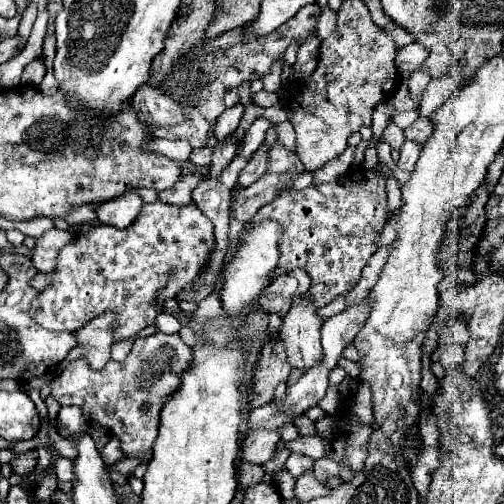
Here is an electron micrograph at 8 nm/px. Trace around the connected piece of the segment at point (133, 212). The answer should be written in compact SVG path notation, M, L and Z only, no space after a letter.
M129 191L107 203L101 203L97 207L97 219L105 225L125 229L135 221L141 207L143 207L143 199L137 195L137 191Z

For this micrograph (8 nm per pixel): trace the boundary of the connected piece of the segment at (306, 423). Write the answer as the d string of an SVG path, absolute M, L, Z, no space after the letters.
M307 415L297 417L295 419L295 425L297 425L297 429L299 429L301 435L315 435L315 423Z

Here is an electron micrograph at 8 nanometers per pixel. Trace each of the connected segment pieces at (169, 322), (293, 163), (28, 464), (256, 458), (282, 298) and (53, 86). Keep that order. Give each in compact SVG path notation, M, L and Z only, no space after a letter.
M162 313L156 319L157 330L161 330L166 334L179 334L181 324L174 316L168 313Z
M277 141L269 151L269 169L267 171L269 173L287 173L287 171L303 173L305 169L303 169L303 163L299 161L299 157Z
M29 451L29 453L23 453L23 455L15 457L15 459L11 461L11 465L13 465L13 473L25 477L25 475L27 475L29 471L33 471L35 465L37 465L37 451Z
M257 427L249 431L241 443L241 459L251 463L265 463L267 459L271 459L277 443L281 441L281 429L283 427L275 429Z
M293 269L291 273L279 275L277 279L271 281L271 285L263 291L261 295L261 305L269 313L277 311L285 315L291 309L291 303L299 293L303 295L305 289L311 287L311 279L305 269Z
M47 71L47 75L43 77L43 81L41 81L41 85L39 85L39 91L41 93L47 93L47 95L51 95L51 93L55 93L59 87L57 87L57 79L55 79L55 75L53 75L53 71Z

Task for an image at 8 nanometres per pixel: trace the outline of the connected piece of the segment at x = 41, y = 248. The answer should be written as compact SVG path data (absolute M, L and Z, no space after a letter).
M51 229L51 231L47 231L47 235L41 235L35 241L35 249L33 249L33 257L31 257L37 271L41 271L41 273L55 271L59 251L71 239L73 239L73 235L69 231L59 231L59 229Z

